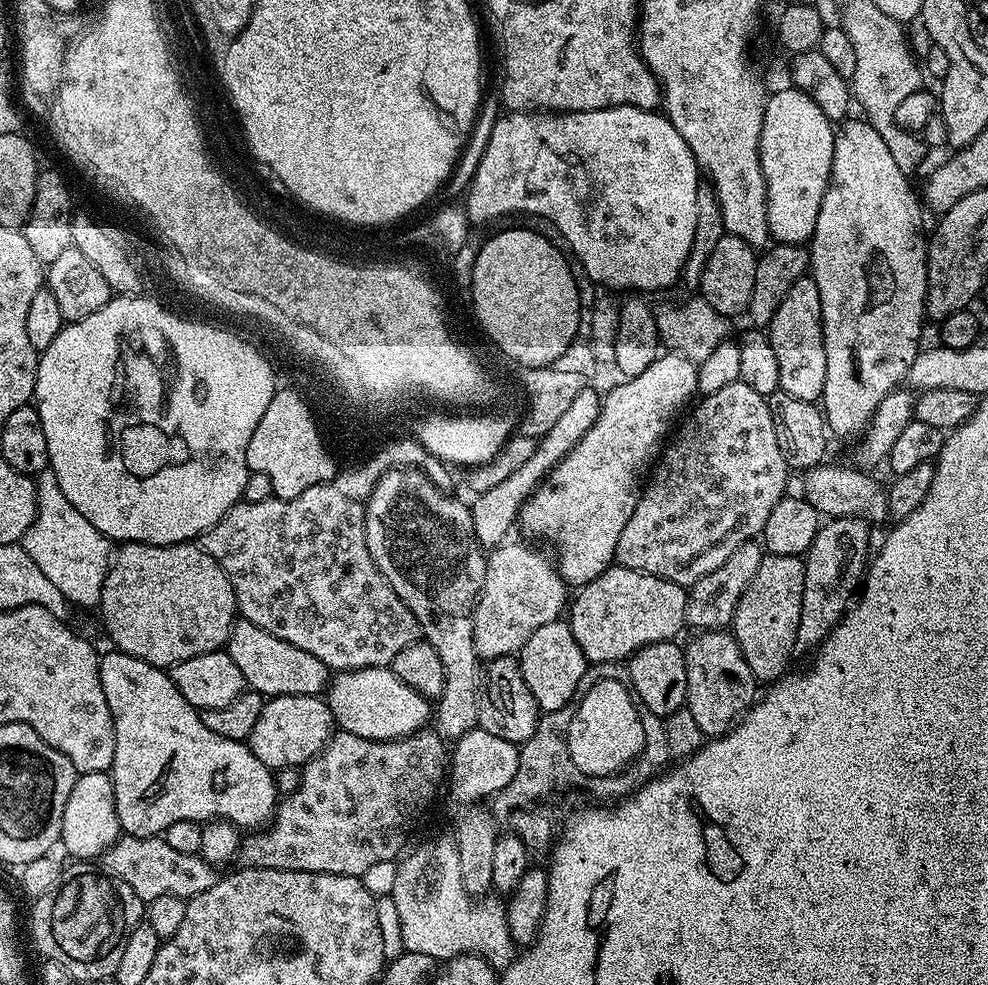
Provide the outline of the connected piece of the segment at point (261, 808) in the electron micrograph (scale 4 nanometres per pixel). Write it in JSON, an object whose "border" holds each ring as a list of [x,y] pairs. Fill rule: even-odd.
{"border":[[[111,651],[100,656],[100,677],[102,678],[102,690],[106,694],[106,702],[110,706],[110,714],[114,722],[114,734],[116,735],[114,762],[110,769],[110,775],[114,786],[116,813],[118,814],[121,833],[125,836],[160,836],[173,822],[179,820],[194,820],[197,822],[207,822],[215,819],[228,820],[241,830],[259,830],[265,827],[276,815],[276,805],[278,803],[276,778],[273,769],[267,768],[262,762],[258,762],[258,758],[254,758],[254,754],[249,750],[247,743],[222,738],[222,734],[214,734],[214,730],[209,730],[202,722],[200,712],[190,707],[186,702],[186,698],[182,698],[182,694],[178,694],[178,686],[174,686],[171,675],[165,669],[155,668],[150,662],[142,662],[122,651]]]}

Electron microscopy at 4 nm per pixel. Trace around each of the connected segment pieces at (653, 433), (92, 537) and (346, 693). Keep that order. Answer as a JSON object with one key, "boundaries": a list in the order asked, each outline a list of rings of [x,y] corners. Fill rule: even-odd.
{"boundaries":[[[[669,351],[657,356],[651,366],[642,370],[642,374],[621,379],[621,384],[614,385],[608,393],[605,391],[598,422],[594,422],[594,426],[586,430],[586,438],[582,438],[582,442],[578,442],[578,446],[574,446],[574,450],[570,450],[570,454],[566,454],[547,477],[539,481],[538,487],[520,508],[519,527],[524,527],[532,536],[549,540],[556,547],[560,555],[560,577],[565,584],[589,584],[615,561],[615,544],[618,538],[622,538],[622,529],[626,527],[626,522],[630,522],[634,506],[638,506],[642,485],[654,461],[661,455],[662,445],[673,427],[672,419],[681,415],[680,407],[691,396],[697,395],[696,370],[697,365],[691,360],[678,352]]],[[[45,470],[35,477],[36,482],[36,517],[26,530],[22,541],[26,554],[34,558],[38,570],[50,578],[50,583],[62,594],[66,594],[69,602],[79,609],[95,609],[100,603],[102,586],[106,582],[108,565],[114,555],[113,541],[103,536],[62,494],[62,486],[58,486],[58,478],[50,470]]],[[[359,668],[336,672],[326,689],[328,709],[335,727],[371,740],[403,740],[421,731],[430,720],[430,702],[418,690],[410,690],[387,668]]]]}

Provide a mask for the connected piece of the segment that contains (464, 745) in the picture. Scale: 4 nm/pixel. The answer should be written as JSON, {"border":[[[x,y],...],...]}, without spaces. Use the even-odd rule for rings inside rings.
{"border":[[[475,727],[459,737],[450,752],[448,791],[462,806],[477,803],[480,798],[491,797],[514,780],[518,772],[519,745],[495,737],[482,727]]]}

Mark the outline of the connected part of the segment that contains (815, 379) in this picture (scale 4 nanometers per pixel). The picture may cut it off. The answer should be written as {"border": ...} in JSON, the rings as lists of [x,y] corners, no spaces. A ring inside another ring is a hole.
{"border":[[[806,274],[798,278],[798,282],[790,286],[790,294],[782,298],[782,306],[778,306],[778,314],[774,314],[770,325],[770,339],[778,360],[779,391],[794,398],[819,401],[824,395],[826,350],[822,302],[818,286],[813,282],[811,275]]]}

